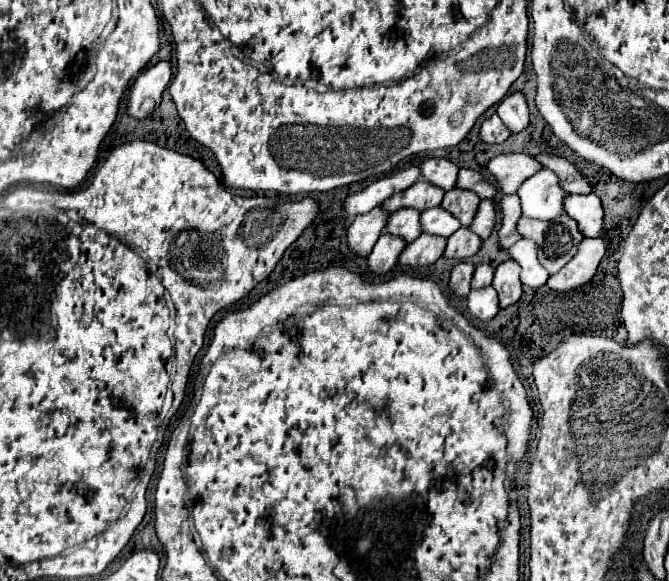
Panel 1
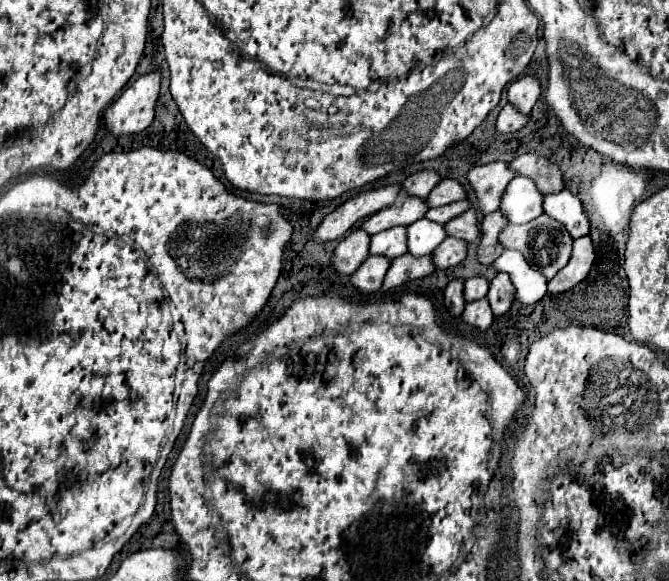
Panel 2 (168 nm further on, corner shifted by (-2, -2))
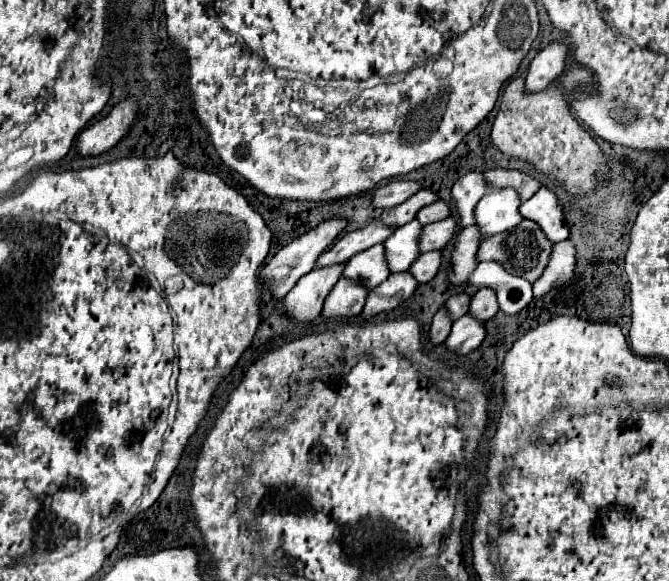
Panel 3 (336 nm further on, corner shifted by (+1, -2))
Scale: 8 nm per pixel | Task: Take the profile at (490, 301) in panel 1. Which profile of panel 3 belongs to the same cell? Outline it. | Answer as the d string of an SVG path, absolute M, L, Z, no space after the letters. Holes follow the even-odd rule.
M464 314L452 324L452 332L446 338L446 346L448 350L456 350L458 354L468 354L470 350L482 344L484 336L486 336L484 324L478 318Z

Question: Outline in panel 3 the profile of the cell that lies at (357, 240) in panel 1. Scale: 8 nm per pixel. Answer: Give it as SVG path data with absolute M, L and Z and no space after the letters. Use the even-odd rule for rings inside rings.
M332 264L324 268L314 268L304 274L290 294L284 298L284 312L294 316L296 322L310 322L322 312L322 304L338 278L342 276L346 264Z

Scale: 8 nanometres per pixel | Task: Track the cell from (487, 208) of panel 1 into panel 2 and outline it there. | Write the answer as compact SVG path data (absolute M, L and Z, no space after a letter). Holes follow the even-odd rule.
M471 208L465 214L459 214L459 218L451 218L451 222L445 224L447 236L473 242L479 236L479 218L477 212Z

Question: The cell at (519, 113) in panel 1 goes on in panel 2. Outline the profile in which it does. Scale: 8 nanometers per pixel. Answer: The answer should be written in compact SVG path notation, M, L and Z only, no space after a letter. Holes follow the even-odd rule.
M535 74L521 76L509 86L509 102L517 106L523 114L531 112L531 108L539 100L539 94L541 94L541 84Z

